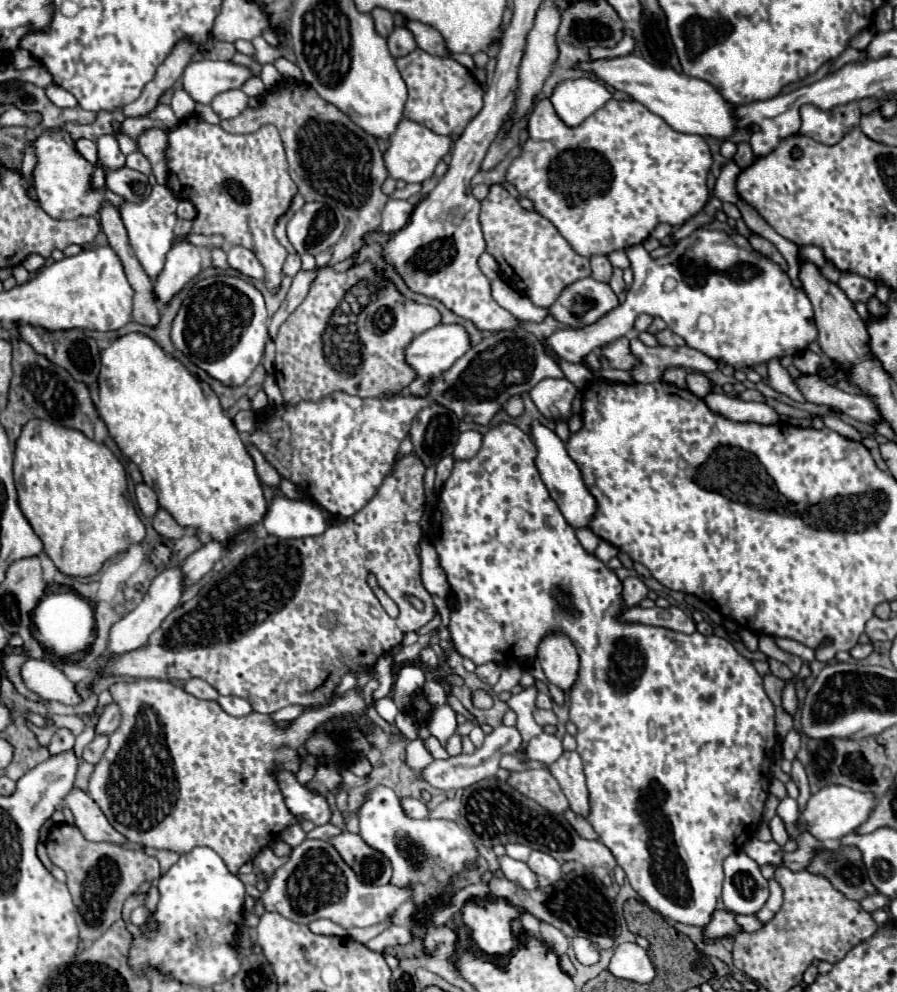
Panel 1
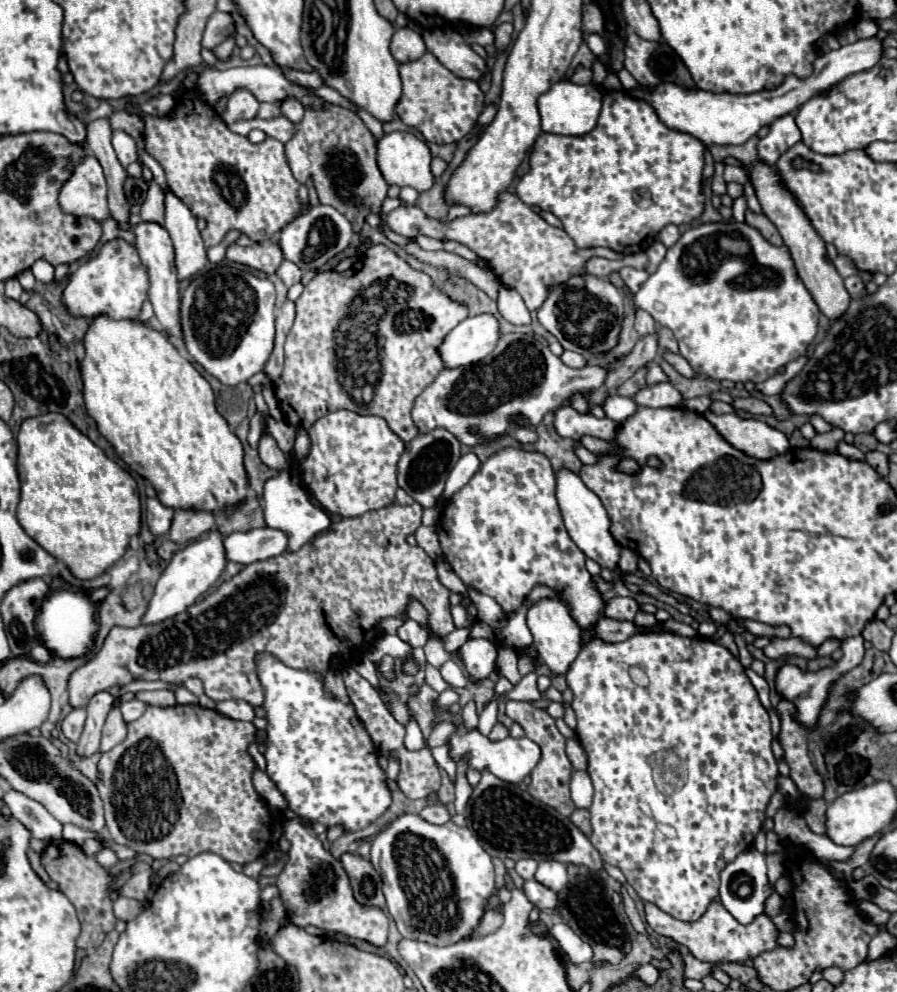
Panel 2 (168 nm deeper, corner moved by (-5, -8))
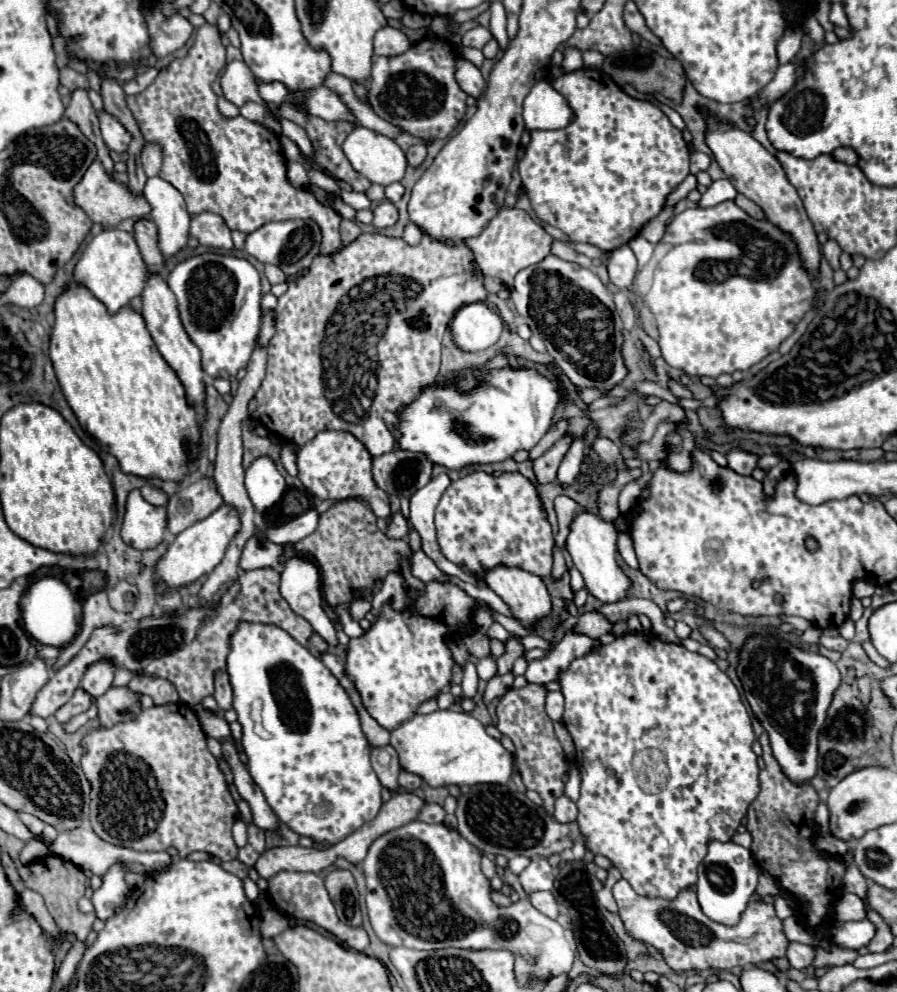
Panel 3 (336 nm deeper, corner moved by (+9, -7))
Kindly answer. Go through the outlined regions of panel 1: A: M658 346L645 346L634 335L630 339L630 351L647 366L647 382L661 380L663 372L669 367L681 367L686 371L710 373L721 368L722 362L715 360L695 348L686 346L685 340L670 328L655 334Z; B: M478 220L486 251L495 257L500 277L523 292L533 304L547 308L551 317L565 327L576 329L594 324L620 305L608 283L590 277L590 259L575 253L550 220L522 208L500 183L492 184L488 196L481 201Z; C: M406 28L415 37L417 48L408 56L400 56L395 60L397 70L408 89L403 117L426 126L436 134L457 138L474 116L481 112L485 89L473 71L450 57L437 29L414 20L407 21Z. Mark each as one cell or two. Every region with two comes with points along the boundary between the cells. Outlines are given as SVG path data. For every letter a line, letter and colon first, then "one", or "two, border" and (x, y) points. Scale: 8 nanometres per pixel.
A: two, border (658, 345), (672, 346), (685, 346)
B: two, border (589, 277), (573, 281), (548, 308)
C: two, border (417, 47), (434, 55), (449, 55)

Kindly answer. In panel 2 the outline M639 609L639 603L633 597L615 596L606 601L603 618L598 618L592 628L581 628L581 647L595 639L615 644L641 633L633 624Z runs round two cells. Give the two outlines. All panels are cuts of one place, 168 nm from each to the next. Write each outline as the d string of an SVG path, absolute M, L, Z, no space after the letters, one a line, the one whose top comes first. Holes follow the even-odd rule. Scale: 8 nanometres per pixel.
M615 596L605 602L603 617L633 622L639 609L639 603L633 597Z
M598 618L592 628L581 628L581 647L591 640L600 639L603 642L615 644L623 642L634 634L641 633L633 622L618 621L613 618Z

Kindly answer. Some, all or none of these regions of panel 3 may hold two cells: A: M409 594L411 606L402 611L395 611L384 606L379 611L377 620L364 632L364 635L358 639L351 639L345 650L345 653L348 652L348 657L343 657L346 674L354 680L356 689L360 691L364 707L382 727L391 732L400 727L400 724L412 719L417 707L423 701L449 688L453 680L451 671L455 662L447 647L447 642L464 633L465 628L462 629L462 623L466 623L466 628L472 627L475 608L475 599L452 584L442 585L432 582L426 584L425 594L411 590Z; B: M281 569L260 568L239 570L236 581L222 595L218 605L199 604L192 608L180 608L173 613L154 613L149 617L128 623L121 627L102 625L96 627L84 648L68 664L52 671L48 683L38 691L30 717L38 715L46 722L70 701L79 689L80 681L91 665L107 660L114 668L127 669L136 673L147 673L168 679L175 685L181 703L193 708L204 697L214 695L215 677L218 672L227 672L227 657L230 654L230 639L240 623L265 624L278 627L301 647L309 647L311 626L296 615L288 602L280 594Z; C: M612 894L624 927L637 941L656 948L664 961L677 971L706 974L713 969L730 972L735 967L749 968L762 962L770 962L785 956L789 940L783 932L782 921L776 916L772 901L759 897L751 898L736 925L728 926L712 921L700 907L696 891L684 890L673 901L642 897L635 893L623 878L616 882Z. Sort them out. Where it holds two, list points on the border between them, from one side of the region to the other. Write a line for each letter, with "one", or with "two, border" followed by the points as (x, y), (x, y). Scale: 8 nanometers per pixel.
A: one
B: one
C: one

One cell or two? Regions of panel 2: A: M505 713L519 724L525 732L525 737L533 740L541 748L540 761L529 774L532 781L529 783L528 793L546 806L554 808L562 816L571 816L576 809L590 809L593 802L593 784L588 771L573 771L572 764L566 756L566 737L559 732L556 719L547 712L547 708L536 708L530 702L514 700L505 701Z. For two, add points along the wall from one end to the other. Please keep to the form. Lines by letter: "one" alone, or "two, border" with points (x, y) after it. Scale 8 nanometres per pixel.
A: two, border (573, 771), (570, 774), (569, 790), (571, 800), (576, 808)

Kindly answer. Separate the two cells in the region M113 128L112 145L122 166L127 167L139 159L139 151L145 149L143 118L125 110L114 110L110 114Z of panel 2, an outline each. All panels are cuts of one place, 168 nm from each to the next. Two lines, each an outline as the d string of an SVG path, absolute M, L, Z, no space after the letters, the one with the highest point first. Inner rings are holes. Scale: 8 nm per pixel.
M114 110L114 112L110 114L109 122L113 131L122 130L130 134L137 143L139 151L145 149L143 118L139 118L136 114L129 114L125 110Z
M115 130L111 142L122 166L127 167L138 161L139 149L130 134L122 130Z

